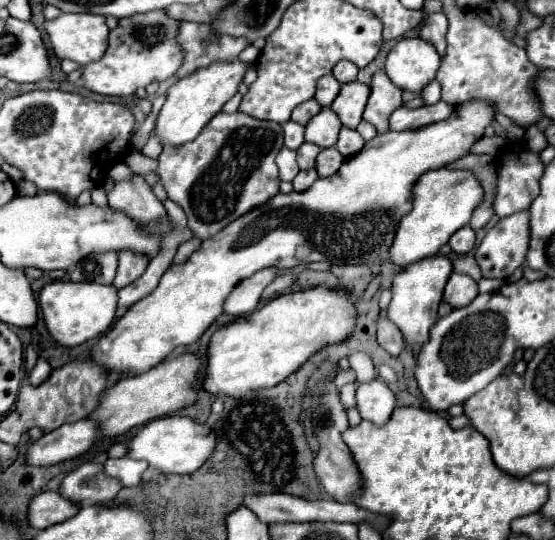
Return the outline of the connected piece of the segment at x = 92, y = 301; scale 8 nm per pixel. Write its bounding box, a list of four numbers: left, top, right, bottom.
[40,281,118,347]

